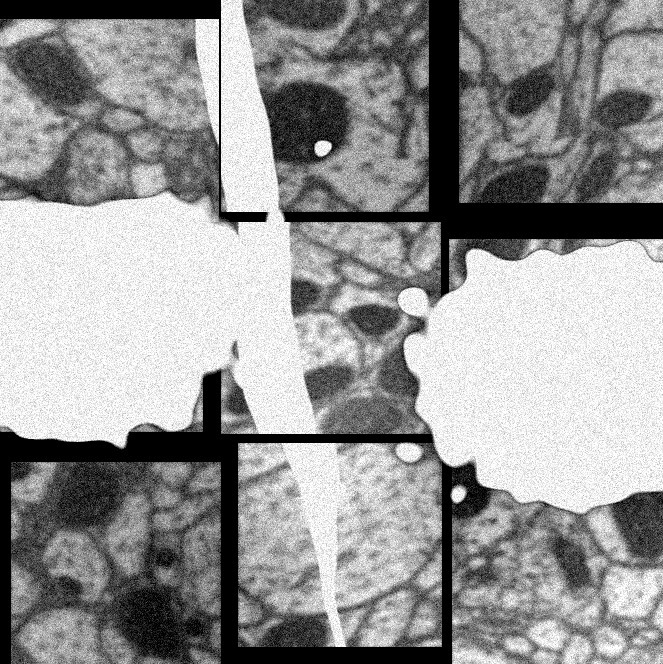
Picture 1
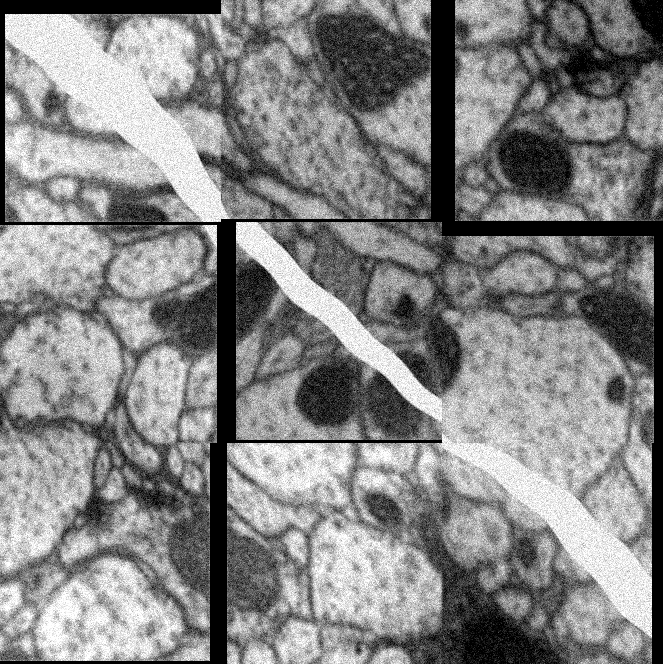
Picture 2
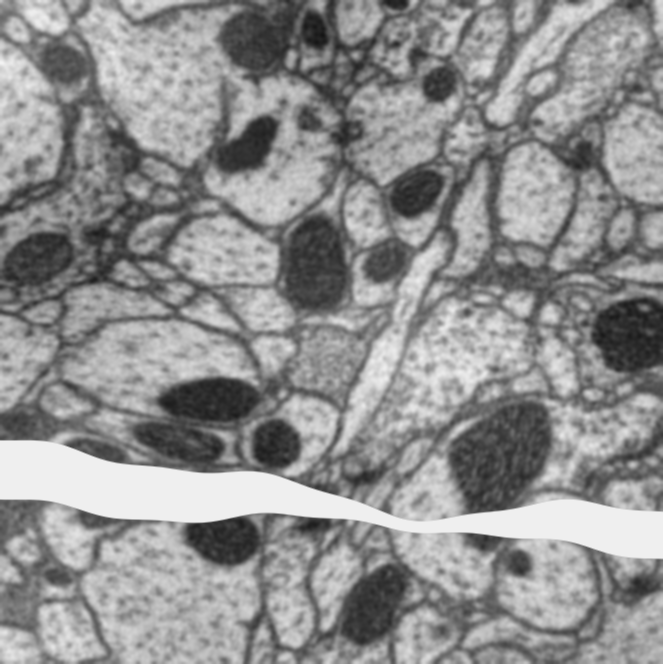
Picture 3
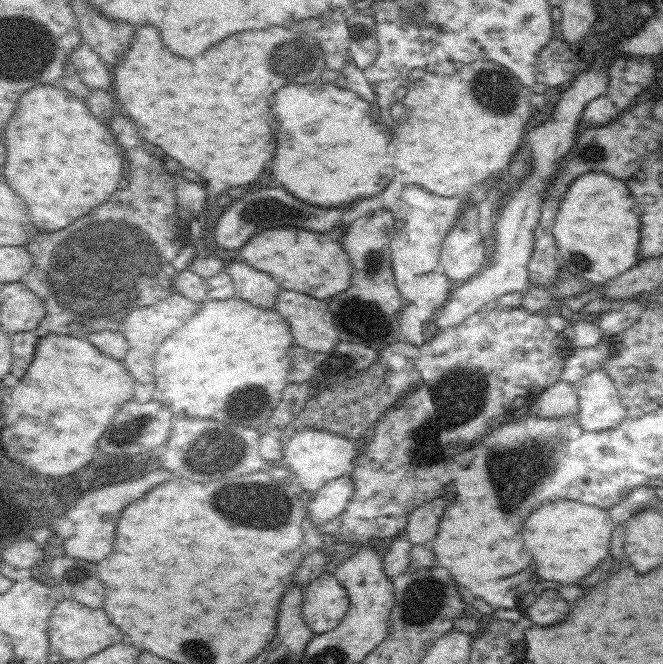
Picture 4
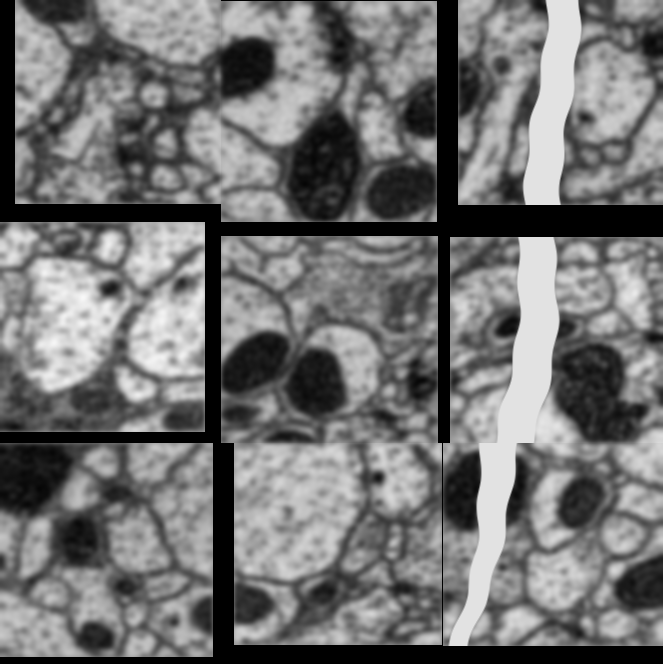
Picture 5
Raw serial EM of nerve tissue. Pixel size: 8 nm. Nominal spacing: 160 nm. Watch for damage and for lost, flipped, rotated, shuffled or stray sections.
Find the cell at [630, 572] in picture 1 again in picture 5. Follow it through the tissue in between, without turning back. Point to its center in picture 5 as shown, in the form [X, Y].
[558, 581]

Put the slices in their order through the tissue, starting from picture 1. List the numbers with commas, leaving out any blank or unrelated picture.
1, 5, 3, 2, 4

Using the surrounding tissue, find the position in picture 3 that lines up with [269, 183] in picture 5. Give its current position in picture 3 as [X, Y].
[263, 273]

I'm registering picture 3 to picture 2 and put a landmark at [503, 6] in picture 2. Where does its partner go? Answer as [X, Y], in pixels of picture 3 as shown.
[538, 608]

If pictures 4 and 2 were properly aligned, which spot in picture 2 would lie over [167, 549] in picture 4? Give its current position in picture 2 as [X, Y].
[508, 439]

